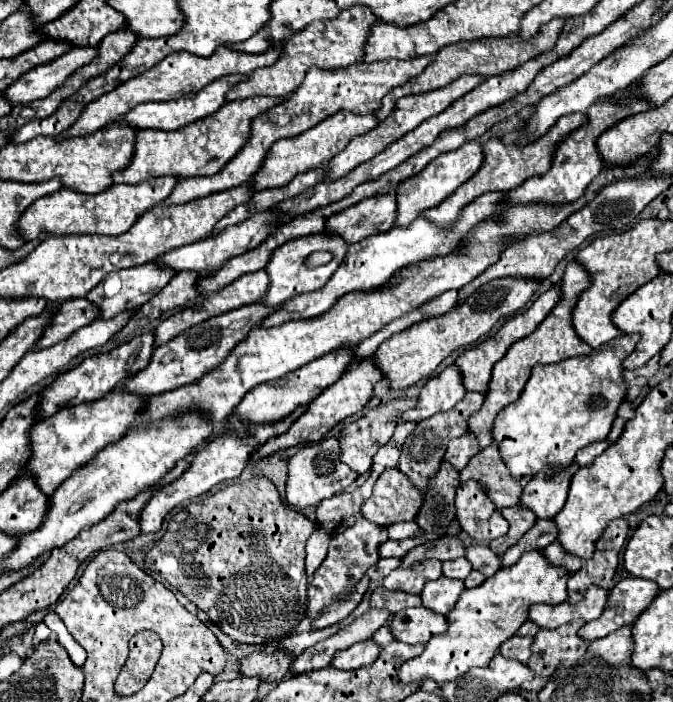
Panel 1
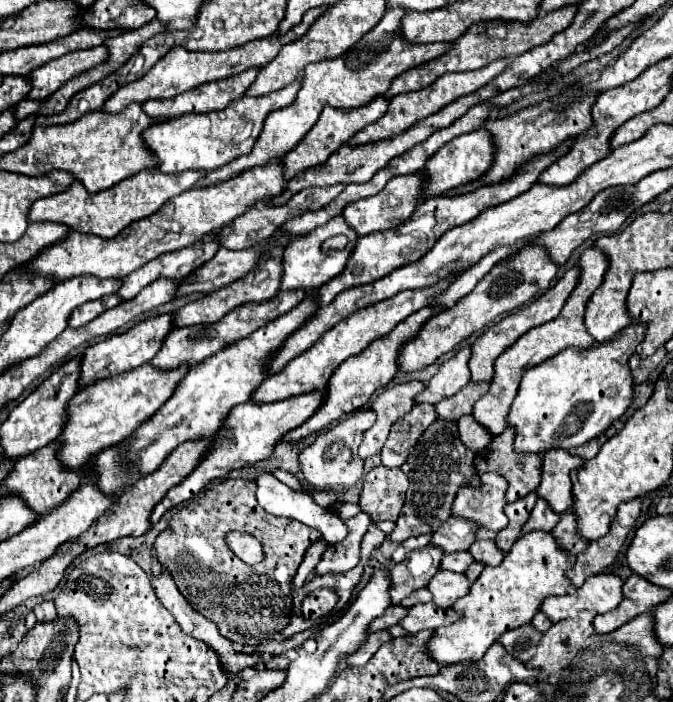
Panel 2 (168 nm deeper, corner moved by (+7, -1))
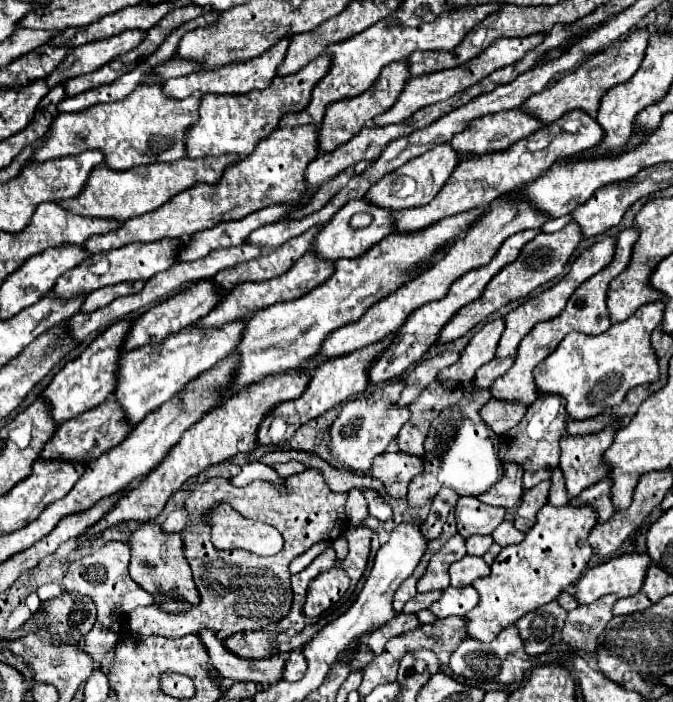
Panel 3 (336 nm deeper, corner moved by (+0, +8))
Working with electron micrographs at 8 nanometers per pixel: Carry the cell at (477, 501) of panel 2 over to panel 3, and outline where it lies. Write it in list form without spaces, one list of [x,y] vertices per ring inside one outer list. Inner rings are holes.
[[[506,463],[502,479],[492,489],[478,495],[478,499],[486,505],[492,505],[492,507],[510,509],[510,507],[518,505],[518,501],[522,497],[522,491],[524,489],[522,489],[522,469],[520,469],[520,465]]]

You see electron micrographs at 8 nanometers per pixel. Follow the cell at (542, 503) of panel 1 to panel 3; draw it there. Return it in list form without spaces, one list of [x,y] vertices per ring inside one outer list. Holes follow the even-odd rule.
[[[618,425],[606,433],[560,439],[562,453],[558,467],[564,473],[570,497],[578,497],[582,489],[588,489],[606,477],[606,463],[602,461],[602,455],[606,447],[612,445],[616,427]]]

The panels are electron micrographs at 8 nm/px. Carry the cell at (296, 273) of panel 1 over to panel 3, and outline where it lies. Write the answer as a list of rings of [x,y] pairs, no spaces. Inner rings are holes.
[[[358,199],[358,201],[348,201],[324,227],[320,227],[320,231],[316,233],[314,241],[312,241],[312,253],[322,259],[322,261],[330,261],[336,263],[338,259],[352,259],[352,257],[362,257],[372,245],[376,245],[378,241],[382,241],[384,237],[388,237],[392,233],[392,213],[388,209],[378,209],[376,205],[370,205],[366,199]],[[354,213],[370,213],[372,215],[372,223],[366,229],[352,229],[348,225],[350,217]]]

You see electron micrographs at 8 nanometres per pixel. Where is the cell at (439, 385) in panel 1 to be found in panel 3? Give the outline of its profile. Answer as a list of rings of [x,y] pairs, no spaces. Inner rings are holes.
[[[504,319],[486,323],[470,339],[466,349],[460,353],[460,359],[452,367],[438,373],[438,381],[458,381],[458,383],[472,381],[474,373],[494,357],[494,351],[502,333],[502,325],[504,325]]]

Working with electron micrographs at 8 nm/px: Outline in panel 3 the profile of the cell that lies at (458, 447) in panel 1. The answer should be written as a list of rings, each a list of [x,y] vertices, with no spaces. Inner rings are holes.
[[[488,401],[482,409],[480,415],[484,423],[496,433],[502,435],[508,429],[516,427],[526,413],[524,405],[510,405],[508,401]]]

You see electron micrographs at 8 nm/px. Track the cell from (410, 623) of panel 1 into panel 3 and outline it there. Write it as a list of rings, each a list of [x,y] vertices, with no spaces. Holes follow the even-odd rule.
[[[448,587],[442,591],[442,597],[430,605],[430,611],[438,617],[450,617],[450,615],[458,615],[464,617],[470,609],[474,609],[474,605],[478,603],[478,593],[474,591],[474,587],[462,587],[462,589],[454,589]]]

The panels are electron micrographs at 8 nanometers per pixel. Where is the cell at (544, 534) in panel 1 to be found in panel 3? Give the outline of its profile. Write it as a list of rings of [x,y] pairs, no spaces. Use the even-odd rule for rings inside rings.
[[[558,469],[552,473],[550,483],[552,485],[550,485],[550,495],[548,495],[548,505],[554,505],[554,507],[566,505],[568,493],[566,493],[566,487],[564,487],[564,481],[562,481],[562,473],[558,473]]]

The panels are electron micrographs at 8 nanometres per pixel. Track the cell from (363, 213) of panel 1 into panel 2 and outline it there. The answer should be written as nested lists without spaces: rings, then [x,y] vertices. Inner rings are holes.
[[[419,170],[419,174],[411,174],[411,176],[409,174],[395,176],[387,182],[387,186],[379,194],[375,194],[371,198],[363,198],[353,204],[347,204],[343,210],[343,218],[359,236],[365,236],[365,234],[371,234],[377,230],[391,230],[391,228],[403,224],[407,218],[411,218],[411,214],[415,212],[415,206],[423,200],[425,178],[427,178],[425,170]]]

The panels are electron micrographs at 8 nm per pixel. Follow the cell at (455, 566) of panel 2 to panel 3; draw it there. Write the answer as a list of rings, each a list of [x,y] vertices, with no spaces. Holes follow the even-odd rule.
[[[486,535],[486,537],[470,537],[470,539],[466,539],[466,553],[482,557],[490,549],[492,543],[494,541],[492,541],[490,535]]]

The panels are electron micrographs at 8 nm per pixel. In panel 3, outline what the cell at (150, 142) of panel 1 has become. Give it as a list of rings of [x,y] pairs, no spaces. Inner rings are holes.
[[[324,53],[294,75],[274,77],[274,81],[262,91],[252,91],[244,95],[204,95],[200,101],[200,119],[186,131],[188,157],[198,159],[224,153],[234,153],[242,157],[250,155],[254,145],[276,129],[284,113],[302,111],[308,105],[314,85],[326,75],[330,67],[328,57],[330,55]]]

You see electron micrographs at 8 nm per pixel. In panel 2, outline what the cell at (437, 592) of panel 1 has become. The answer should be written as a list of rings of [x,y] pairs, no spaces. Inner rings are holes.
[[[439,570],[429,586],[427,586],[433,594],[433,602],[441,608],[449,608],[455,604],[457,598],[465,596],[471,588],[471,582],[465,574],[455,574],[455,572],[447,572],[447,570]]]

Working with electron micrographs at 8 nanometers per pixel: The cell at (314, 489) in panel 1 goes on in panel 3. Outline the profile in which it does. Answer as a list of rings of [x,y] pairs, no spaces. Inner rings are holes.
[[[404,381],[370,387],[368,391],[362,393],[364,397],[360,397],[356,401],[348,401],[342,407],[342,411],[338,413],[338,419],[330,427],[328,449],[330,449],[330,455],[344,469],[356,471],[356,473],[368,473],[372,459],[386,449],[386,445],[398,435],[400,427],[408,421],[406,407],[400,407],[400,409],[392,407],[400,397],[402,385],[404,385]]]

